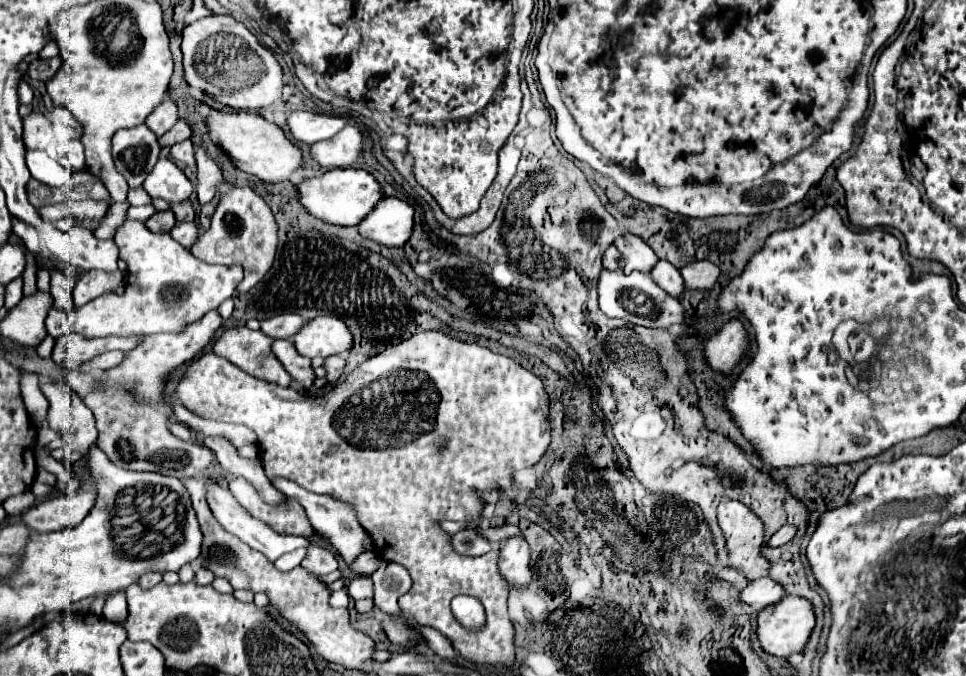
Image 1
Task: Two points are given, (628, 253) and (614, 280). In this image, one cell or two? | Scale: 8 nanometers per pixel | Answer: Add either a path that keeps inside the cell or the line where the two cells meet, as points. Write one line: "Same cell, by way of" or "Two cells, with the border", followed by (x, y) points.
Two cells, with the border (604, 268), (608, 270), (619, 270), (620, 268), (622, 268), (623, 273), (626, 274), (632, 273), (636, 270), (646, 274), (650, 274)

